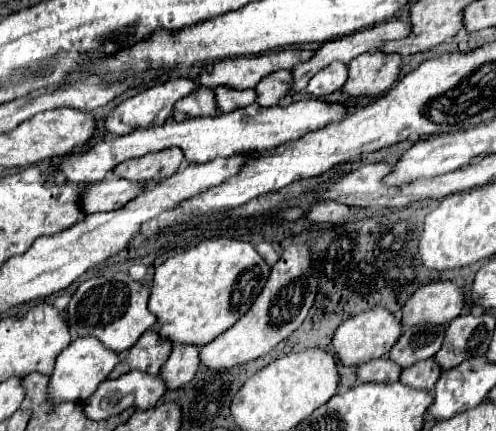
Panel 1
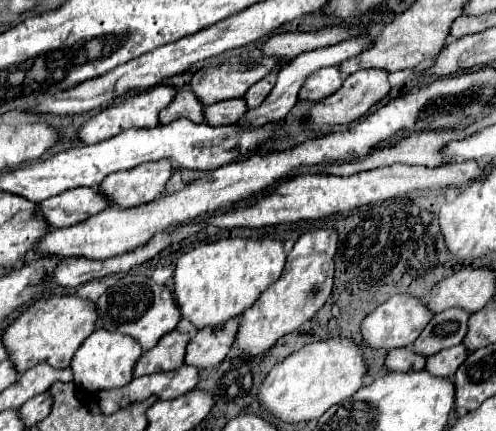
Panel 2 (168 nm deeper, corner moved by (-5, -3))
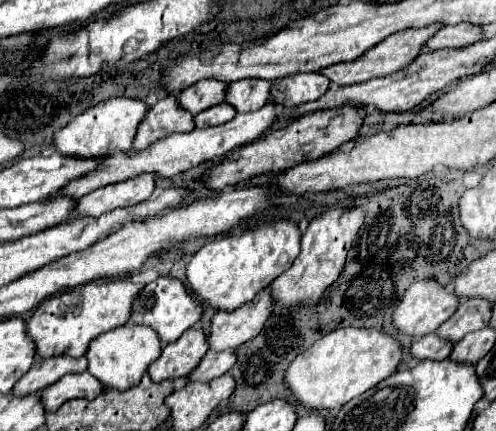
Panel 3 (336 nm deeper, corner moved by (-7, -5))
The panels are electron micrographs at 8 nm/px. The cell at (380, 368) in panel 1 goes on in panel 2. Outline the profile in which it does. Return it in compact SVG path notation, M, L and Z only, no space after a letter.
M411 347L391 349L387 355L387 369L389 371L413 371L413 369L425 369L427 357L421 353L415 353Z

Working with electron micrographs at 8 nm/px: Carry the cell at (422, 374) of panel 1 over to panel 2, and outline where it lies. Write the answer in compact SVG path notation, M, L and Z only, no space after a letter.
M455 345L455 347L443 349L441 353L431 355L425 369L435 377L451 377L459 369L459 365L467 359L467 355L469 355L469 349L465 345Z

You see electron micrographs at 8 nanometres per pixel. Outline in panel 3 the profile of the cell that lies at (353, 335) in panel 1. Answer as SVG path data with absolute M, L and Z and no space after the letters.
M417 281L403 293L403 299L399 299L399 305L393 309L391 323L399 333L409 335L413 339L419 339L423 335L433 333L443 321L447 321L455 313L457 303L459 303L457 297L453 293L449 293L445 287L441 287L439 283L435 283L435 281Z

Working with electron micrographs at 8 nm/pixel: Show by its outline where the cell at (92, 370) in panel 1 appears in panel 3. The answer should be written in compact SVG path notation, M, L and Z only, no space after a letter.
M139 325L115 327L95 337L85 353L87 371L93 377L97 377L105 387L119 391L125 391L127 387L135 387L135 383L139 383L139 379L145 375L149 363L153 363L159 355L161 355L161 343L157 333L151 327L139 327Z

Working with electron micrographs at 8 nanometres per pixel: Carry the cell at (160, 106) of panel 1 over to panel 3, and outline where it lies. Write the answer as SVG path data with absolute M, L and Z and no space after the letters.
M129 97L107 99L95 105L93 109L77 115L61 131L57 131L55 145L63 155L81 155L81 157L97 157L115 151L127 151L131 149L131 143L135 141L135 131L139 123L145 119L147 111L149 105L139 99L129 99Z

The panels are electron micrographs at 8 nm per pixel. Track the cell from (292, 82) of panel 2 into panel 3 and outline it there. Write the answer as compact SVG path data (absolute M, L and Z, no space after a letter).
M269 101L267 105L263 105L259 111L251 111L251 113L239 113L233 121L217 125L217 127L205 127L205 129L193 129L191 133L175 133L169 135L165 139L155 141L151 147L143 149L143 151L129 151L127 153L113 153L111 157L107 157L107 161L91 175L85 175L83 179L77 179L75 183L69 183L67 187L63 187L65 195L73 195L75 199L95 191L97 187L103 185L111 185L111 183L119 183L123 179L131 179L135 175L141 173L157 173L161 177L173 177L179 175L191 167L197 167L203 161L211 161L217 157L223 157L225 153L255 141L259 135L263 135L277 119L277 103Z

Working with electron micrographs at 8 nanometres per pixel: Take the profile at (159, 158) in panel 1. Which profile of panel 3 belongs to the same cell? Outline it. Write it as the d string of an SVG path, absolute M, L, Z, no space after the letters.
M145 173L145 175L131 177L131 181L99 187L77 201L75 215L99 217L117 207L129 207L129 205L147 201L155 189L155 179L157 179L155 173Z

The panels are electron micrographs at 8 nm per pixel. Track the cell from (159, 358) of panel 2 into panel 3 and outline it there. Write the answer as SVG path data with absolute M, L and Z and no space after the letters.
M199 327L187 329L177 341L163 347L159 359L149 365L147 373L153 381L187 377L207 353L205 333Z

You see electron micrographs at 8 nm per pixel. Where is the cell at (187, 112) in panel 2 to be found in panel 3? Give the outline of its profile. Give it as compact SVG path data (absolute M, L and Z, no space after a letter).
M167 95L165 99L155 103L149 109L147 117L141 121L135 141L133 141L133 147L143 149L167 135L187 133L193 129L195 129L193 115L187 109L179 107L175 95Z

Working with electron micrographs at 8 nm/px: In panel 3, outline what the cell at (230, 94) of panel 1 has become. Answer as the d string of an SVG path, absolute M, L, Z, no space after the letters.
M219 103L215 107L209 107L207 111L199 113L195 117L195 125L197 127L207 127L207 125L223 125L227 121L231 121L235 117L235 107L231 107L229 103Z

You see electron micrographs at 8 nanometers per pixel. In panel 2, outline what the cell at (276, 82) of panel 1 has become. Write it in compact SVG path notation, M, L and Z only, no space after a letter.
M277 71L265 75L265 77L263 77L261 81L257 81L253 87L249 87L247 93L245 93L245 97L243 97L245 103L247 103L247 107L257 107L257 105L269 95L269 91L273 89L275 79L277 79Z

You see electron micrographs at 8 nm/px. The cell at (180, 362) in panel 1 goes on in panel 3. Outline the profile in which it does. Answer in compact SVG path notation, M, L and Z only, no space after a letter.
M263 289L247 307L239 311L217 311L211 321L211 333L207 337L211 351L237 349L245 341L259 335L263 323L271 315L273 301L269 289Z

